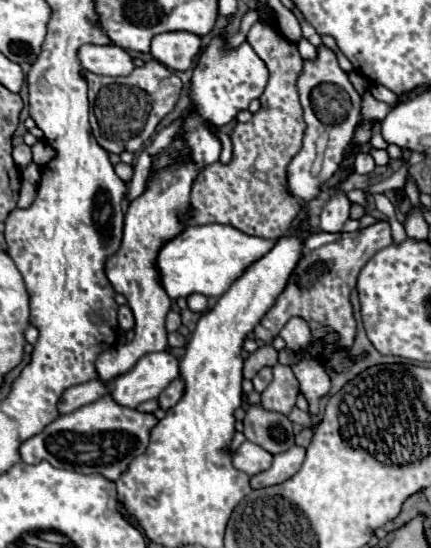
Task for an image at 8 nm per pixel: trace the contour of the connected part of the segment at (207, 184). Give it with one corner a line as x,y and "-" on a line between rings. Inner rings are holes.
255,23
247,33
247,43
269,69
269,83
261,95
261,109
249,123
239,123
231,131
233,157
227,165
211,163
199,171
191,187
189,209
179,215
183,225
223,223
245,235
277,239
287,233
301,211
299,201
287,193
285,175
293,157
303,147
305,119
295,91
295,79
303,63
295,43
281,39
275,29

